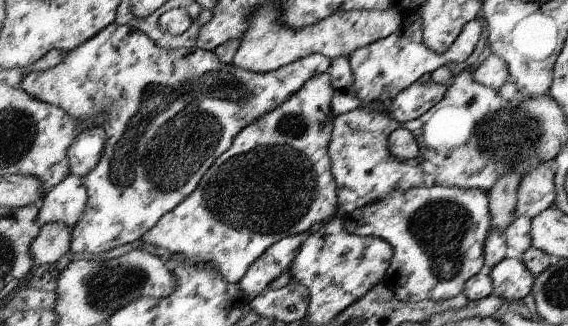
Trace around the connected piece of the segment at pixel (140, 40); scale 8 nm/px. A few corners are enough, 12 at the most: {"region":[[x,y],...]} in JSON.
{"region":[[115,22],[29,94],[108,139],[72,250],[142,240],[331,68]]}

